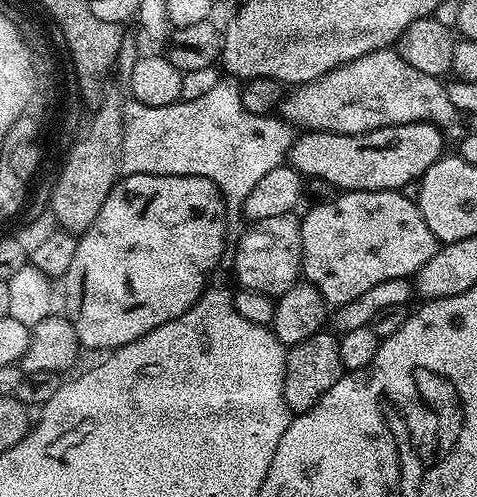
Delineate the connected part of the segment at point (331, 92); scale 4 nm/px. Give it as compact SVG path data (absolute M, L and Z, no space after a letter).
M395 48L369 52L333 68L333 72L325 72L325 76L317 80L302 82L284 97L281 114L292 127L300 126L300 131L320 130L334 134L364 134L377 128L414 122L432 122L447 128L457 118L453 104L449 104L446 85L405 64Z

